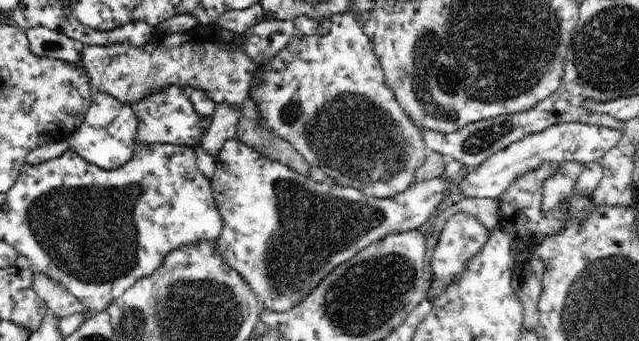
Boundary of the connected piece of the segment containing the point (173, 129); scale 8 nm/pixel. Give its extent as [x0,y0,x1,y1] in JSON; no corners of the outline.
[133,85,212,147]

